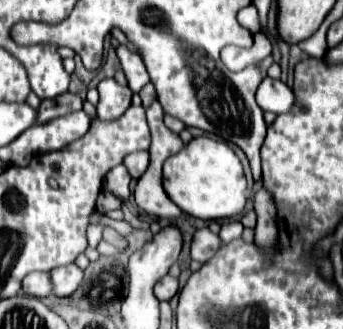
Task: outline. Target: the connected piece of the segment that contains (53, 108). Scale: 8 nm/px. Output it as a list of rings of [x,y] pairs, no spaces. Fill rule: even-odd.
[[[65,92],[63,96],[51,98],[51,100],[41,100],[41,106],[37,110],[37,124],[45,124],[55,120],[57,116],[67,116],[71,112],[77,112],[83,108],[83,100],[71,92]]]

